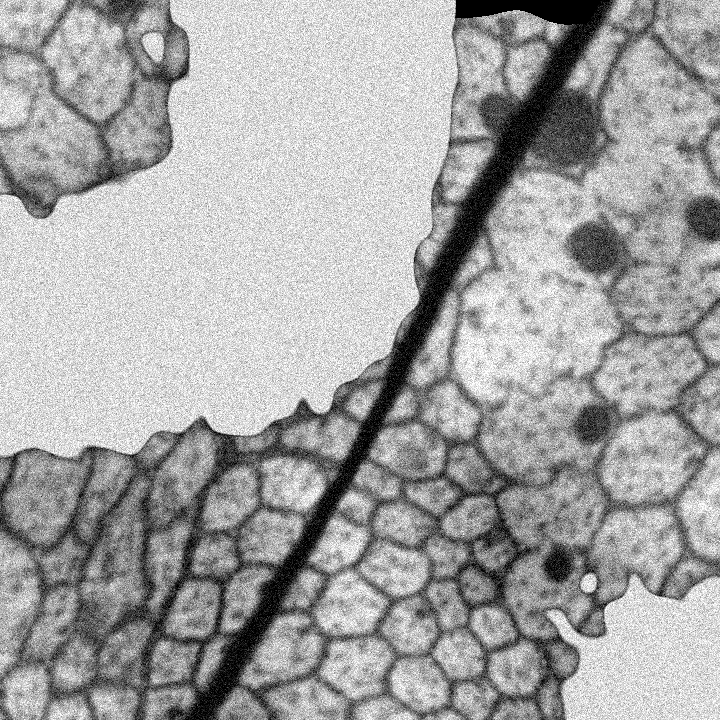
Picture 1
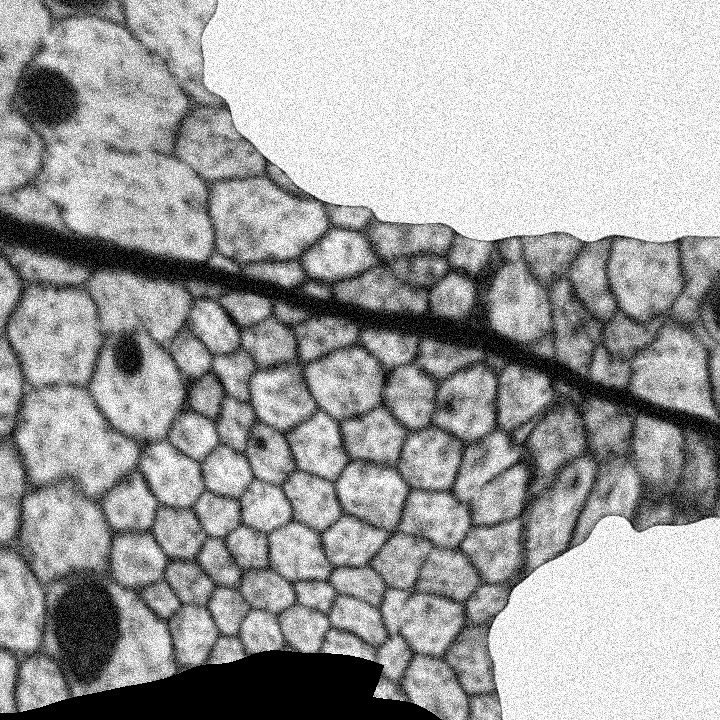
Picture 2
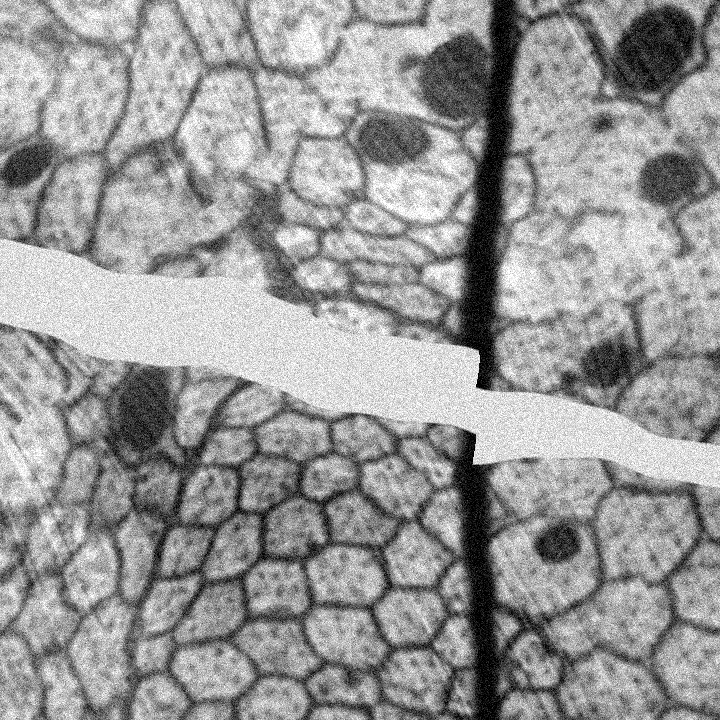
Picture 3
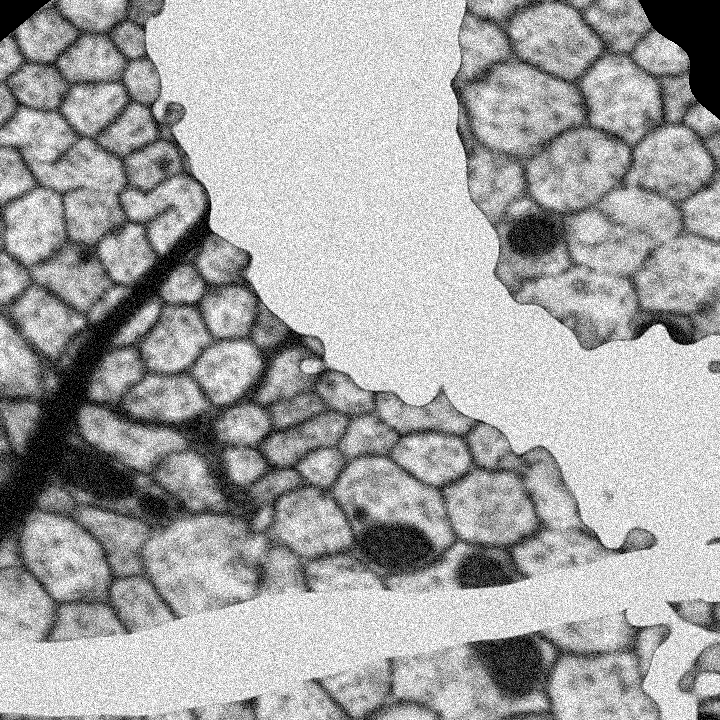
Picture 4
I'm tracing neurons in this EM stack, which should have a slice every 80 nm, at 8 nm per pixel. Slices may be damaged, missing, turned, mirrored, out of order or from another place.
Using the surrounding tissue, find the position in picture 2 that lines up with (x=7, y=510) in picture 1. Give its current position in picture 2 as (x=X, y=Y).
(x=661, y=332)

